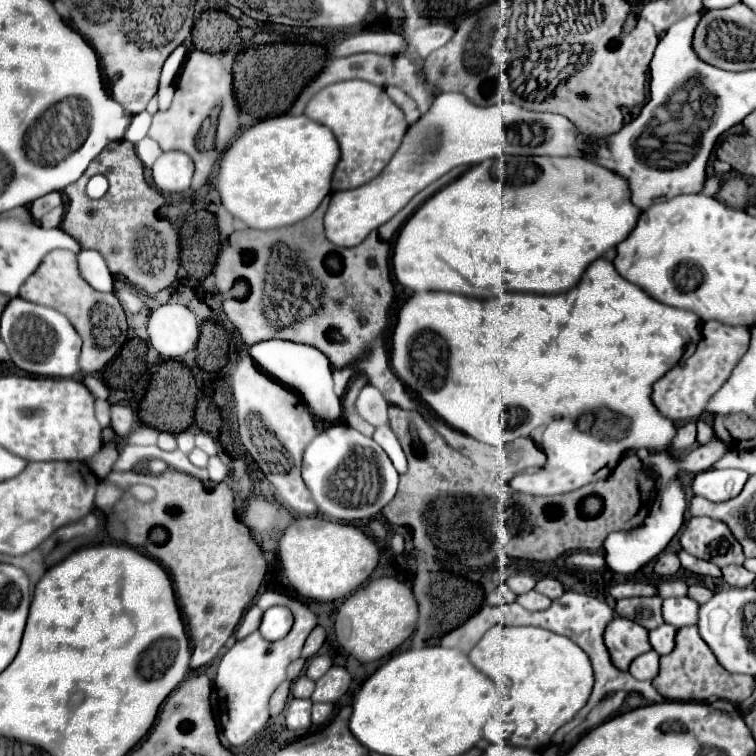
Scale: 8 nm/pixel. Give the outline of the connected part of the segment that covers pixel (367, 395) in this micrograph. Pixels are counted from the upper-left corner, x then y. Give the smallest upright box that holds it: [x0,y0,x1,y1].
[355,384,387,446]

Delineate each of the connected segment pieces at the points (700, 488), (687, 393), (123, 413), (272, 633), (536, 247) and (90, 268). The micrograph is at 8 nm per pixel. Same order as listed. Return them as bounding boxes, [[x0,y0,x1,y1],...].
[[693,468,749,502],[651,322,751,422],[111,404,139,438],[259,606,293,642],[393,156,639,298],[79,250,113,292]]

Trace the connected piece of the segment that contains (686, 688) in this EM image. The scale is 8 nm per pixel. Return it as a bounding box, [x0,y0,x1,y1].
[653,626,755,704]

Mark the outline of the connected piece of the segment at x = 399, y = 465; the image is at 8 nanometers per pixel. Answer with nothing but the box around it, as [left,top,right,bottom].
[385,446,407,474]

